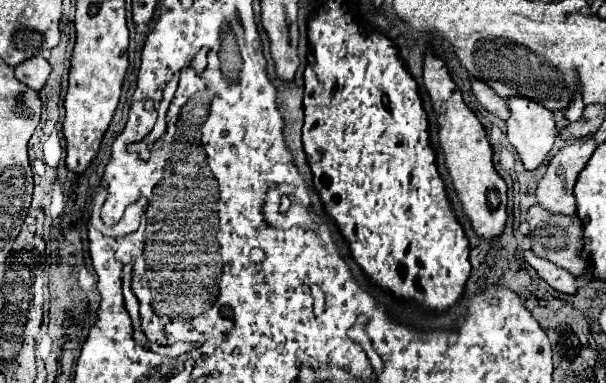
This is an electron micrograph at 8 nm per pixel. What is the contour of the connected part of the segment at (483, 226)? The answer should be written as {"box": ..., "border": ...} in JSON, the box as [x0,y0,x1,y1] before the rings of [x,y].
{"box":[424,52,506,240],"border":[[[430,52],[424,58],[424,86],[428,90],[432,108],[438,118],[440,148],[444,150],[446,168],[464,214],[480,240],[500,238],[506,224],[506,182],[498,176],[498,172],[492,166],[492,148],[486,140],[484,126],[474,116],[474,112],[464,104],[462,92],[452,82],[444,60],[436,58]]]}

